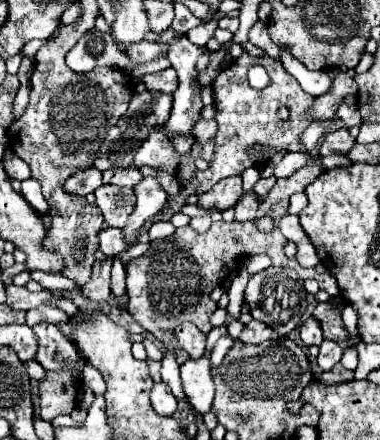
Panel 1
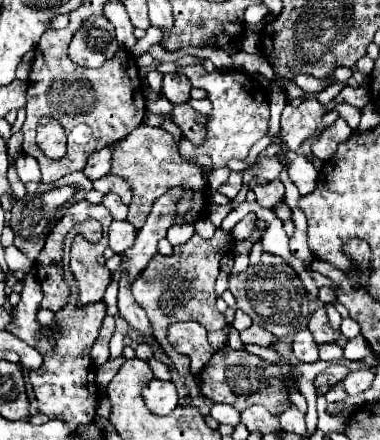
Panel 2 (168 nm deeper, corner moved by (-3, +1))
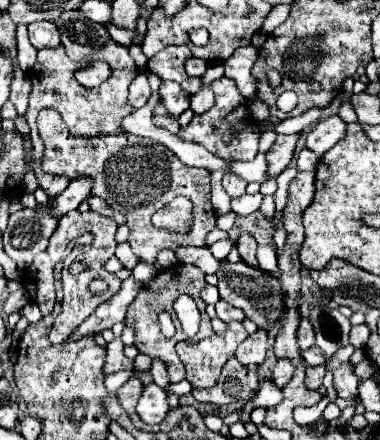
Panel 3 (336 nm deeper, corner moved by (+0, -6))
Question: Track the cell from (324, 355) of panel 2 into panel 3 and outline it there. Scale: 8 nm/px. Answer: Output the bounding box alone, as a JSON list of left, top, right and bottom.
[302,346,326,366]

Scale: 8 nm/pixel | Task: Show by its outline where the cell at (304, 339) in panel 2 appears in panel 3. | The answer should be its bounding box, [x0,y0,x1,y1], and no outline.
[272,360,296,388]

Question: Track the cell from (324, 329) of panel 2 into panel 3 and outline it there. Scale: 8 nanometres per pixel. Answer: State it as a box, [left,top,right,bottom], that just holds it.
[298,318,316,350]

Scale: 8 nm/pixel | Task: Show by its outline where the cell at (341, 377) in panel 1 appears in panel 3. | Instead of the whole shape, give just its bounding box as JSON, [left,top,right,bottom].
[306,366,326,390]

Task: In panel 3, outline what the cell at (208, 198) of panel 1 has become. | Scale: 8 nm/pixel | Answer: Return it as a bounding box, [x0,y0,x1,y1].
[222,174,246,198]

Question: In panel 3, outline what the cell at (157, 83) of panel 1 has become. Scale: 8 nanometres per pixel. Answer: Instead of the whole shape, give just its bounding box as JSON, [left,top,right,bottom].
[160,82,190,116]

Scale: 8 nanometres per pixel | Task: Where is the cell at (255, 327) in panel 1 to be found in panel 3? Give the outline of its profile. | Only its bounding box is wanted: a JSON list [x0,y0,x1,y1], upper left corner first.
[236,330,268,366]

